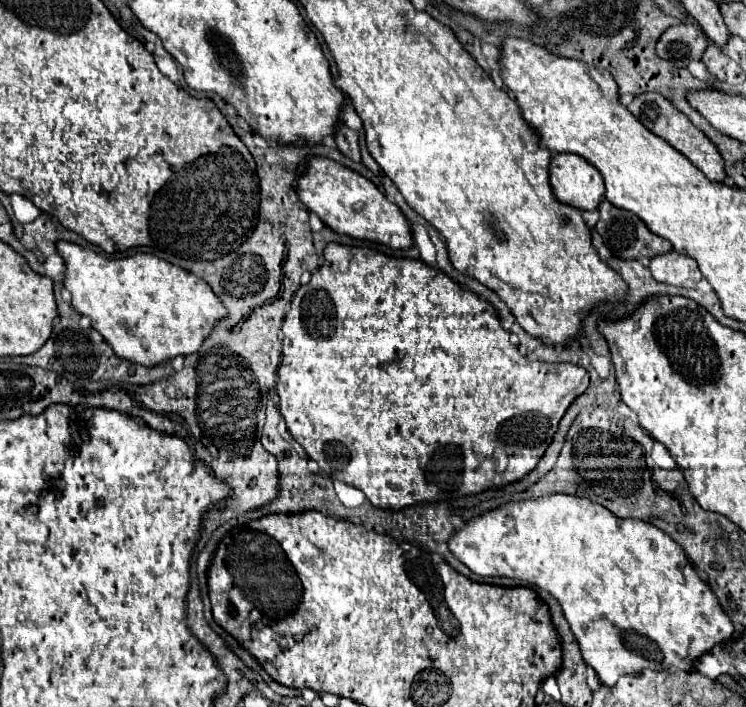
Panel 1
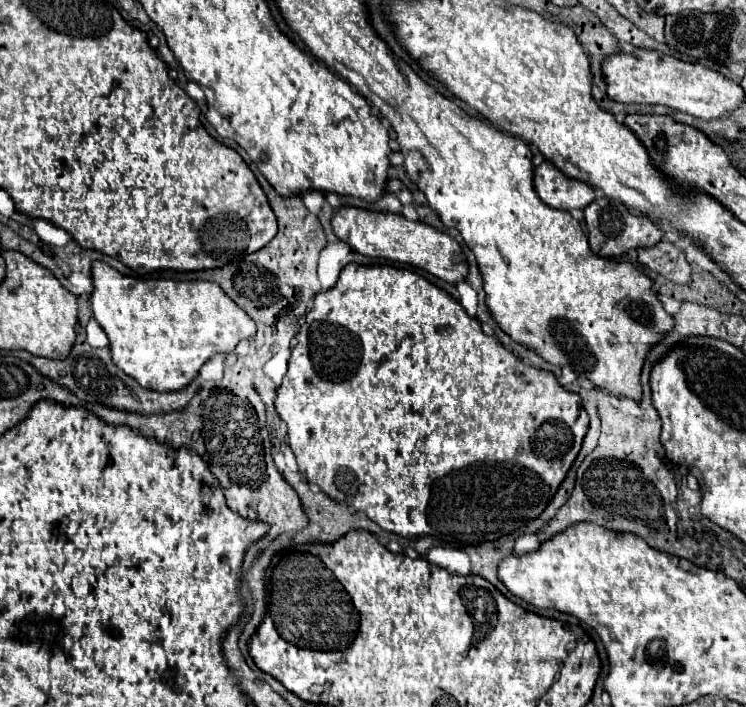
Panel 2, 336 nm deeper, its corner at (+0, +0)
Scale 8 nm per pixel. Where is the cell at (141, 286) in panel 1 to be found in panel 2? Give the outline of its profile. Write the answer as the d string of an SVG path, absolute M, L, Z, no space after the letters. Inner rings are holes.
M94 262L92 264L94 292L90 296L92 314L102 330L110 338L110 352L114 364L134 378L142 388L156 392L174 392L188 386L200 372L200 368L216 354L234 352L240 340L248 340L256 334L256 324L236 302L220 290L216 282L206 280L166 280L166 278L130 278L122 276L116 268Z

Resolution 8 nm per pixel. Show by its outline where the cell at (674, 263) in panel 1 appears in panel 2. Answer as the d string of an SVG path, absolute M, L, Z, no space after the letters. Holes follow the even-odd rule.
M658 242L652 248L636 250L636 254L640 258L640 266L646 270L652 270L676 284L690 280L690 264L686 260L686 254L674 244Z

